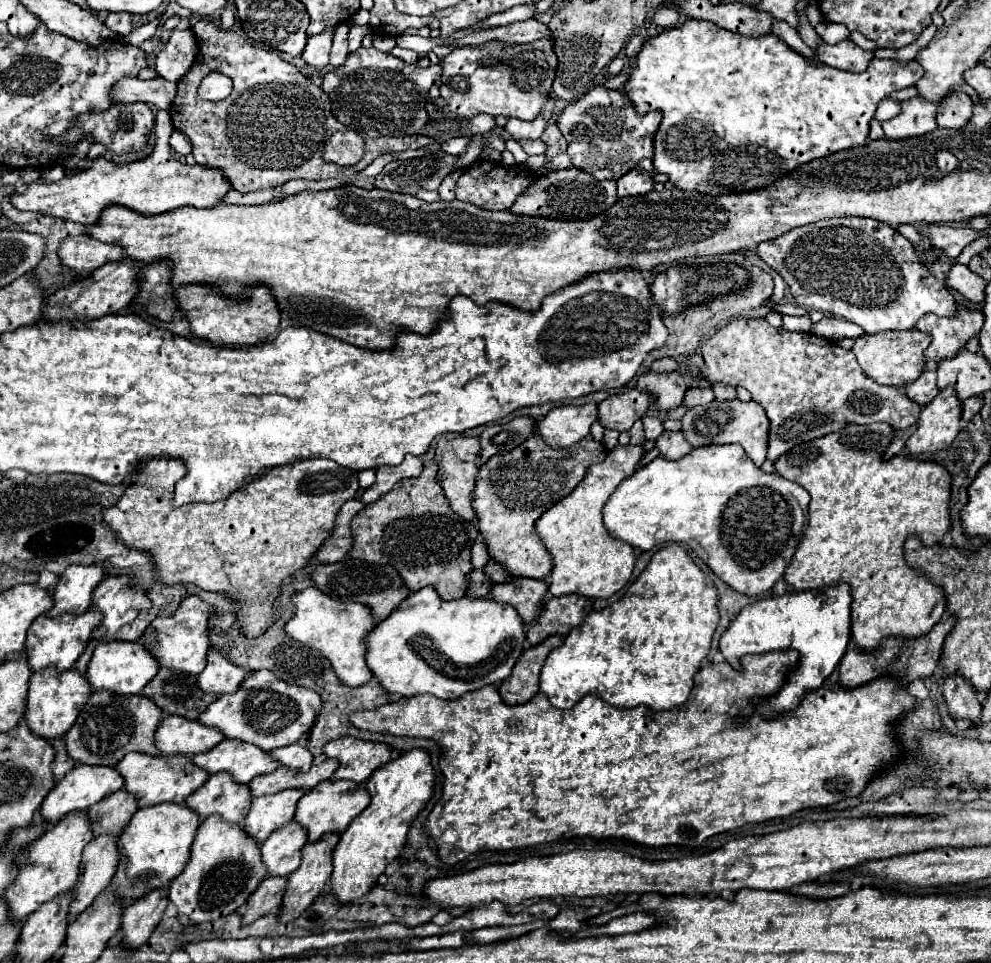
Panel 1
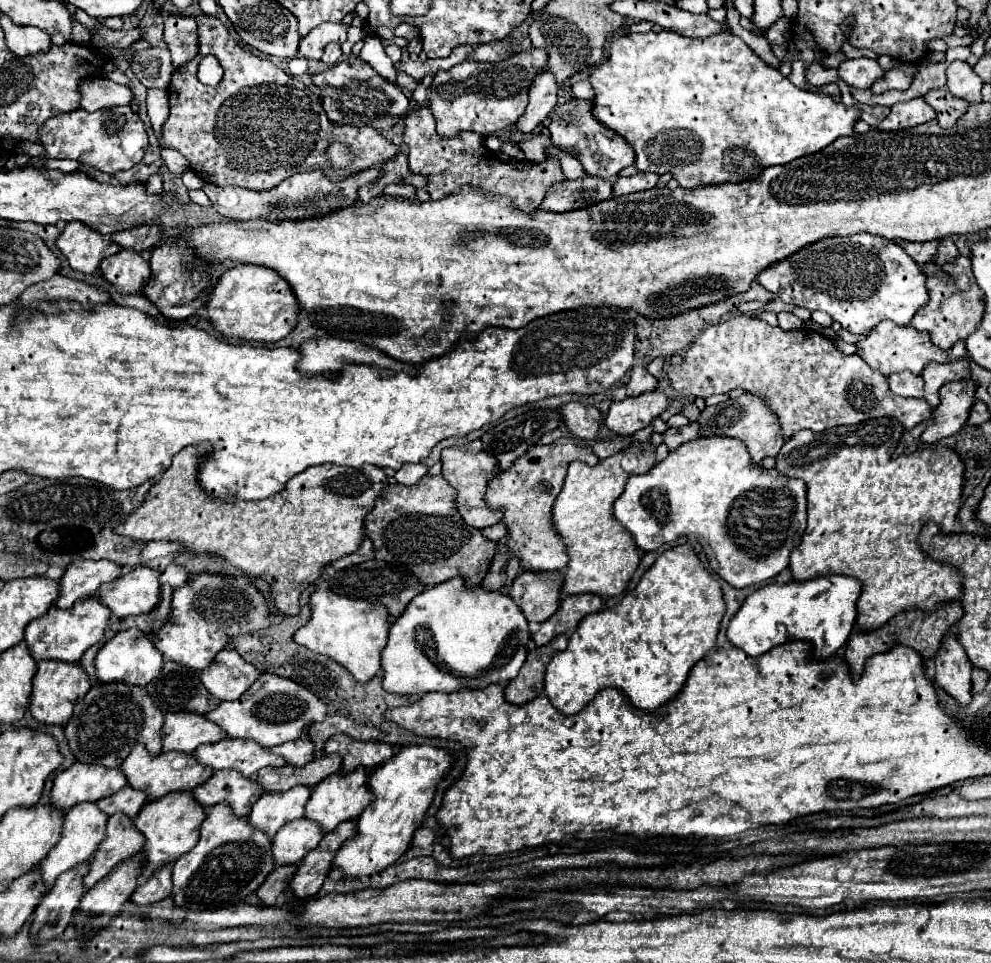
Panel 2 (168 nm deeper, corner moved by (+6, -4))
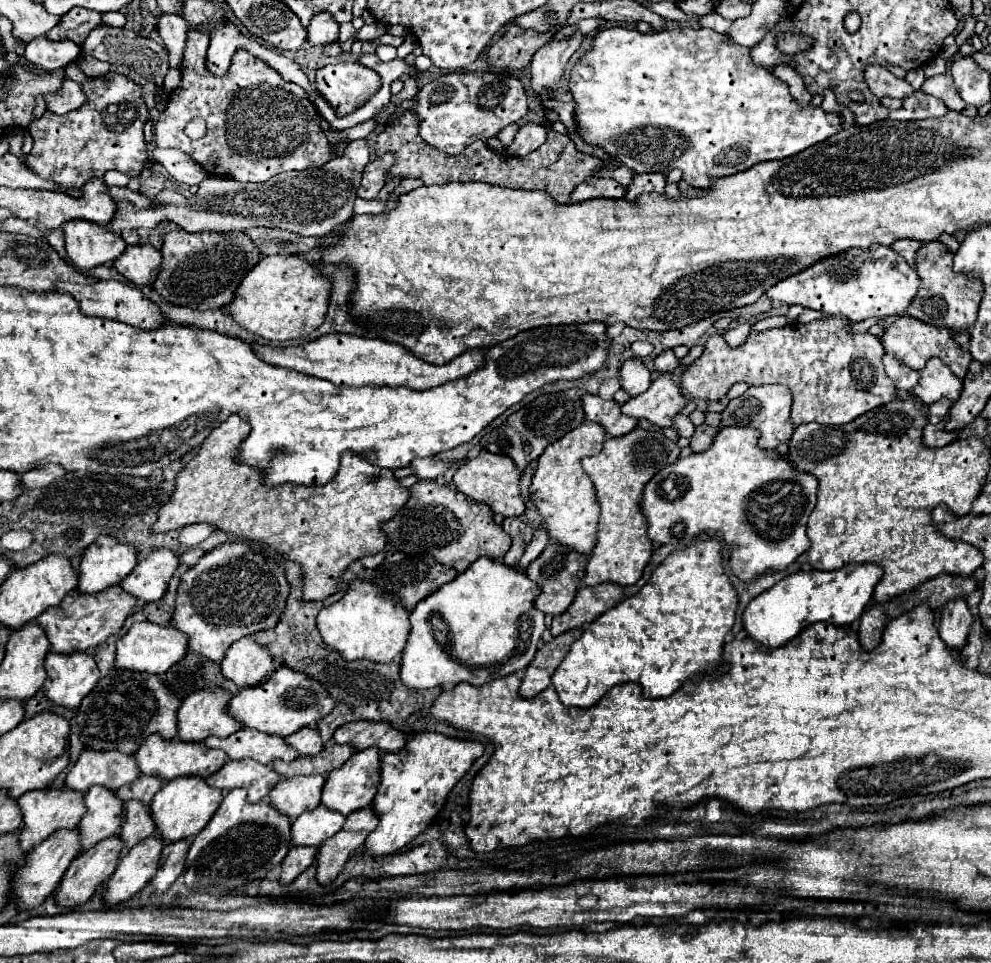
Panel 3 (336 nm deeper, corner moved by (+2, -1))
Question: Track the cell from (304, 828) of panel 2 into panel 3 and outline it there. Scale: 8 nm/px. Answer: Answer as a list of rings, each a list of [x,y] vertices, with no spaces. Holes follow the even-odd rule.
[[[318,806],[310,812],[300,814],[292,824],[294,846],[322,846],[328,838],[342,830],[346,818],[340,812],[332,812]]]

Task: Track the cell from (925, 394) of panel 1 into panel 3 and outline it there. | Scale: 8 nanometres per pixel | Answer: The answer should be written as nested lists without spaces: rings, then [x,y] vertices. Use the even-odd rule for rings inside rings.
[[[892,354],[884,356],[884,368],[886,368],[886,374],[892,378],[892,382],[894,382],[894,386],[898,390],[910,390],[910,388],[914,388],[914,384],[918,382],[918,376],[920,376],[916,370],[908,368],[906,364],[902,364]]]

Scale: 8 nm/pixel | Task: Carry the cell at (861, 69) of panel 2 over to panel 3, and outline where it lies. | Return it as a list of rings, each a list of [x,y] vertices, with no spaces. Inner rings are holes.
[[[880,66],[866,68],[866,82],[868,82],[870,92],[872,92],[876,98],[890,96],[890,98],[900,98],[900,100],[904,100],[906,96],[912,96],[912,94],[914,94],[914,88],[912,88],[906,80],[896,78],[890,70],[886,70],[886,68],[882,70]]]

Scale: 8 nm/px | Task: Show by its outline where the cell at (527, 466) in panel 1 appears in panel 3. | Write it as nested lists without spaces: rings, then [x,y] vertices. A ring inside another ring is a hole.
[[[584,422],[574,432],[562,436],[562,440],[550,444],[536,464],[536,474],[530,484],[530,500],[536,504],[544,518],[544,526],[550,534],[550,542],[566,544],[582,554],[590,554],[598,536],[600,504],[596,500],[596,490],[588,474],[582,470],[582,458],[594,456],[602,450],[606,440],[606,430],[600,424]]]

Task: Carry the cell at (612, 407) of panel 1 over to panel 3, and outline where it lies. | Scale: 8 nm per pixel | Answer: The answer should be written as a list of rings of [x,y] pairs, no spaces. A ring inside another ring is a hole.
[[[660,376],[644,394],[638,394],[622,404],[622,412],[626,416],[646,418],[662,428],[670,428],[674,416],[680,414],[684,406],[686,398],[682,388],[670,376]]]

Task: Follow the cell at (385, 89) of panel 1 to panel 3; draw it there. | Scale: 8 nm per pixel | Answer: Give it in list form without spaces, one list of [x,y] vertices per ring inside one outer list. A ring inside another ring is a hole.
[[[358,62],[330,64],[316,72],[316,90],[332,106],[336,116],[346,116],[364,106],[380,90],[380,76],[370,68],[362,68]]]

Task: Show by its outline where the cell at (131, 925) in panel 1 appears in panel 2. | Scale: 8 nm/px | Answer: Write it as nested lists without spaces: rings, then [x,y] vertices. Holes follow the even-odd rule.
[[[166,865],[166,867],[162,867],[162,871],[158,871],[158,875],[152,875],[146,881],[146,885],[140,885],[132,893],[130,901],[132,901],[132,905],[142,907],[142,905],[152,905],[156,901],[162,901],[170,893],[172,893],[172,871],[170,871],[170,865]]]

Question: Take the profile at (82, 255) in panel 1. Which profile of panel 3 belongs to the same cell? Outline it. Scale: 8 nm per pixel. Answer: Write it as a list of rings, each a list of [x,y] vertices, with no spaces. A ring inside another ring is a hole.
[[[72,220],[62,230],[70,260],[82,270],[114,262],[126,250],[126,242],[118,234],[86,220]]]

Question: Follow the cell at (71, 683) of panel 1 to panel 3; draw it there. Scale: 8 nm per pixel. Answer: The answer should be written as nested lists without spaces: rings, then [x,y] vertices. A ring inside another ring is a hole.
[[[50,652],[46,656],[46,672],[48,678],[44,682],[44,692],[48,700],[66,708],[78,708],[82,698],[100,678],[98,666],[90,652]]]

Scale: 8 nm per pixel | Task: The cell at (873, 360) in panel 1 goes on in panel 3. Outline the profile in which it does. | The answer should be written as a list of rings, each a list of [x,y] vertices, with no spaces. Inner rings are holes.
[[[898,316],[894,324],[890,324],[882,336],[882,344],[884,350],[892,356],[898,356],[906,366],[914,368],[914,370],[922,370],[926,366],[926,362],[934,356],[942,358],[944,364],[962,380],[964,374],[968,372],[968,364],[972,362],[972,356],[968,352],[964,352],[950,336],[950,328],[944,326],[932,326],[932,324],[924,324],[912,316]]]

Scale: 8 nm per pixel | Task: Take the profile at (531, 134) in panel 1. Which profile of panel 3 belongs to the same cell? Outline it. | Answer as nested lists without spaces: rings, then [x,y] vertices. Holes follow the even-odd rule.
[[[574,32],[570,38],[552,40],[544,44],[532,58],[532,88],[536,94],[548,98],[548,90],[558,84],[562,72],[566,68],[568,58],[578,50],[582,42],[582,34]]]

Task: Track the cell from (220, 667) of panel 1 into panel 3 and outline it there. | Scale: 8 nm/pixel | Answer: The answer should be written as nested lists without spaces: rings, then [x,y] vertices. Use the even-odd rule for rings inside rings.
[[[252,636],[236,640],[222,660],[222,674],[238,684],[238,688],[262,684],[274,670],[274,658]]]

